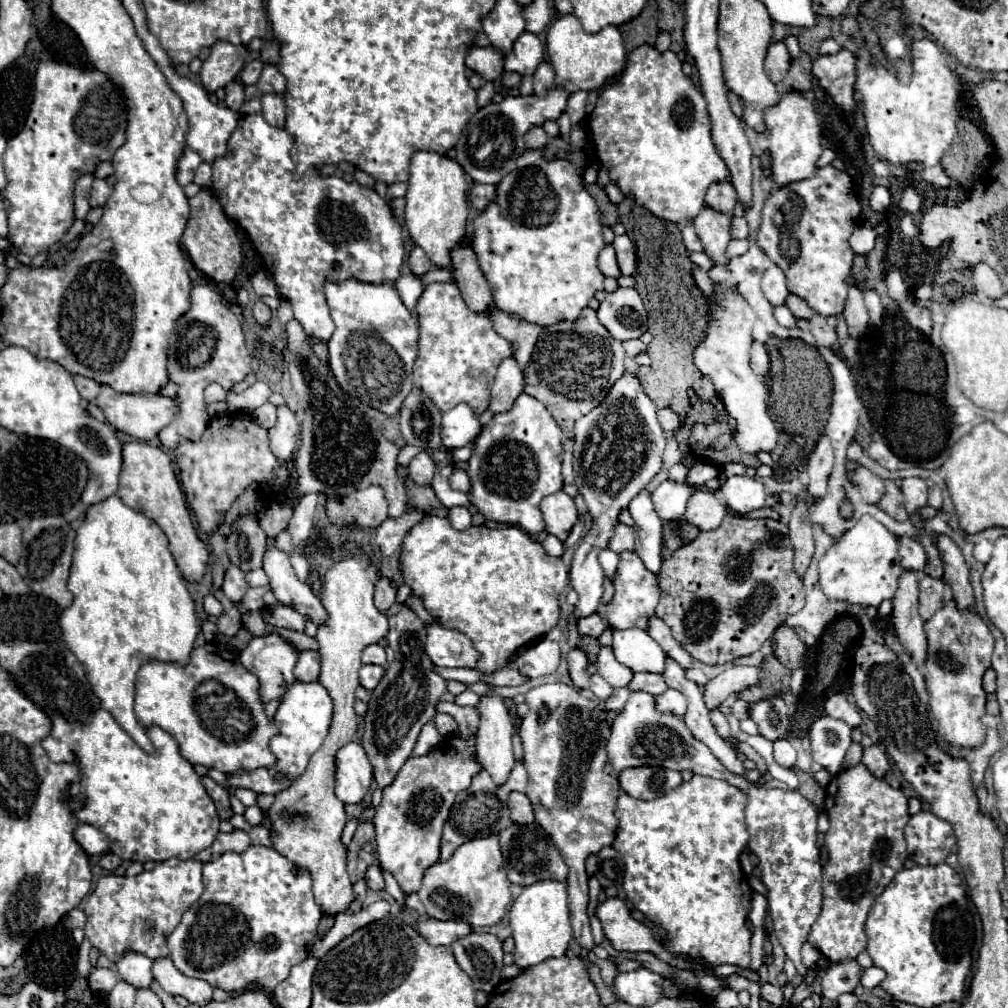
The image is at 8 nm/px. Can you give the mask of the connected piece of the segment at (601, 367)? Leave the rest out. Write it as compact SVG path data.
M586 307L574 323L560 321L542 329L532 359L524 369L524 393L544 403L566 439L572 441L574 423L584 413L590 413L596 405L600 405L600 401L608 395L608 389L612 389L624 373L622 343L606 331L606 327L598 321L596 311Z

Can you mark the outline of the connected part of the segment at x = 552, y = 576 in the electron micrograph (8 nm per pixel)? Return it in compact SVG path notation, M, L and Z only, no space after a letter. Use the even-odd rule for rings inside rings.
M426 515L420 525L412 527L402 543L402 565L404 583L422 599L426 611L438 617L442 625L458 629L474 641L474 647L482 655L476 667L478 671L490 673L502 669L522 645L546 635L560 619L558 597L566 587L568 569L562 559L546 555L542 545L518 527L488 529L482 525L456 531L446 519Z

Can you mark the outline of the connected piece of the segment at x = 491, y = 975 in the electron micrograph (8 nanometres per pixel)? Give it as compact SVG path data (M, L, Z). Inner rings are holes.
M472 931L468 937L456 939L450 945L458 965L470 977L474 989L492 993L502 981L502 941L490 933Z

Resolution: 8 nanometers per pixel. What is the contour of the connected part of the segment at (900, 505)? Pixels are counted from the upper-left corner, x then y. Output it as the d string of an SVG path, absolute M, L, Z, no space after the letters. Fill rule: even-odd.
M886 481L886 495L880 499L878 503L880 509L884 509L890 517L894 517L896 521L908 521L908 513L904 509L904 495L902 491L896 487L894 481Z

